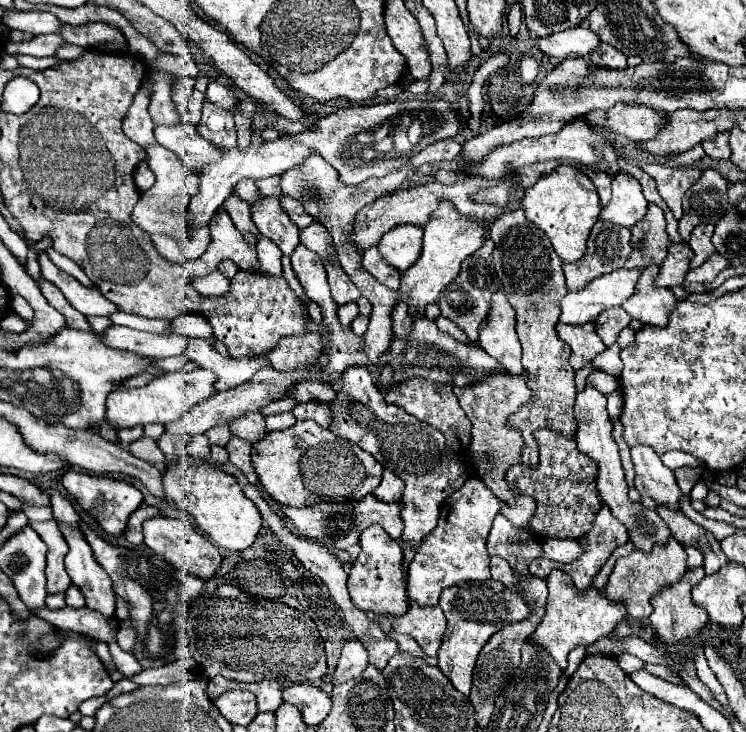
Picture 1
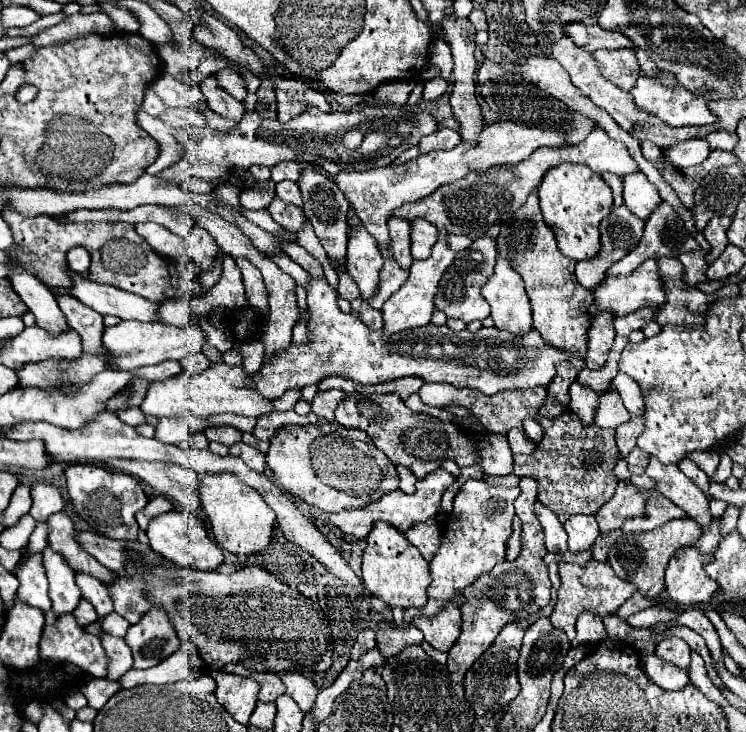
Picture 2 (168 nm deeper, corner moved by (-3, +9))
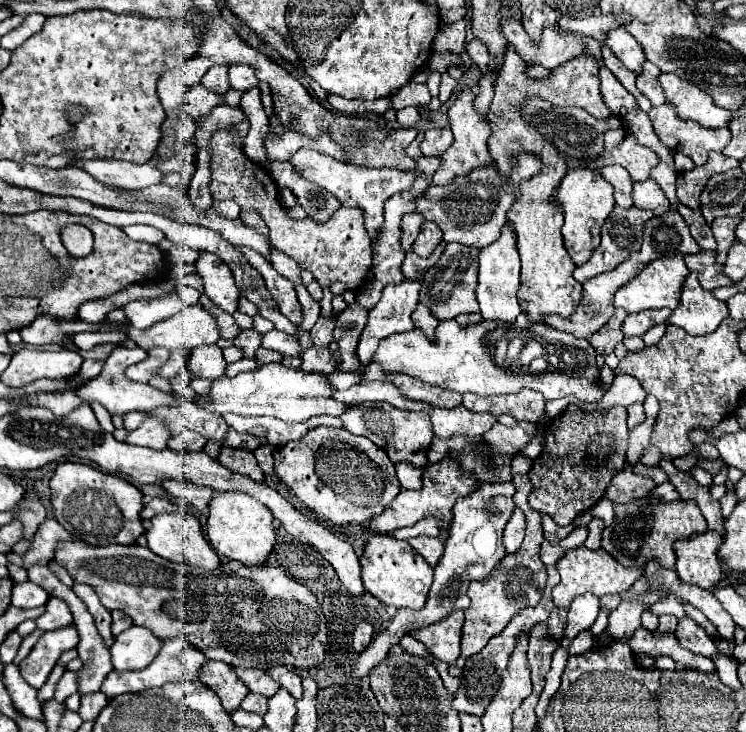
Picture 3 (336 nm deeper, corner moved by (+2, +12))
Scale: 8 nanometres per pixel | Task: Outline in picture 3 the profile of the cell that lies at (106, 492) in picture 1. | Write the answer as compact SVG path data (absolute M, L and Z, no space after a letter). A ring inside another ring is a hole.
M64 462L58 464L50 480L50 490L56 520L86 544L134 544L134 540L144 532L140 520L140 510L144 506L142 492L114 474L78 462Z

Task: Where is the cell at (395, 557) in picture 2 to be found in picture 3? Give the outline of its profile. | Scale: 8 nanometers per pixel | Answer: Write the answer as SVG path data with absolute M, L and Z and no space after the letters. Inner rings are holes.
M372 534L364 546L364 552L360 556L362 566L362 582L364 588L376 596L382 604L394 606L394 608L412 608L420 610L426 602L428 590L432 586L434 570L428 566L428 562L404 540L398 540L390 534Z

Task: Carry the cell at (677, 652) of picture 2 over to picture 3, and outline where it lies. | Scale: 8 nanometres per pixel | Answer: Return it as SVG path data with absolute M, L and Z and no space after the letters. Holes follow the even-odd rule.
M682 618L678 622L678 630L676 630L676 640L680 642L682 648L688 648L696 654L702 654L702 656L708 656L708 658L714 658L718 656L718 650L714 646L714 642L706 636L704 628L698 626L694 620L690 618Z

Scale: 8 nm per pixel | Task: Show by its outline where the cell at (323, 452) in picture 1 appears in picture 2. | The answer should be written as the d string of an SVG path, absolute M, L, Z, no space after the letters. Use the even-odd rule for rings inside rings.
M333 423L283 427L273 439L267 453L267 465L277 483L291 495L325 511L339 513L343 509L363 509L381 499L381 495L399 489L399 477L389 457L373 447L373 441L357 429Z

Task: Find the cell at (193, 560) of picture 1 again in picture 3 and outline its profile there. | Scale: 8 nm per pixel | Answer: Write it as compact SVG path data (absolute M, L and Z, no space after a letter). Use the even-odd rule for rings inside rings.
M180 512L158 514L150 522L152 522L152 526L146 530L146 540L148 540L148 548L154 554L158 554L158 556L162 556L166 560L178 562L178 564L190 564L190 566L204 568L204 570L216 570L220 566L218 554L214 552L214 548L204 538L202 526L194 516L180 514Z

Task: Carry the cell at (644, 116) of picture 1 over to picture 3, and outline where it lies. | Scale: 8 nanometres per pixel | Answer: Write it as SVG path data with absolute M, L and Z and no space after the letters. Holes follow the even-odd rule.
M660 74L658 82L664 88L666 102L676 110L678 118L694 120L706 128L720 128L730 122L730 112L716 108L712 104L712 98L690 82L674 74Z

